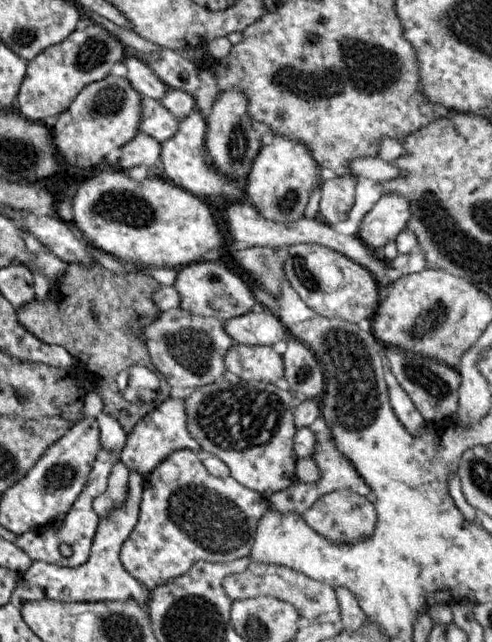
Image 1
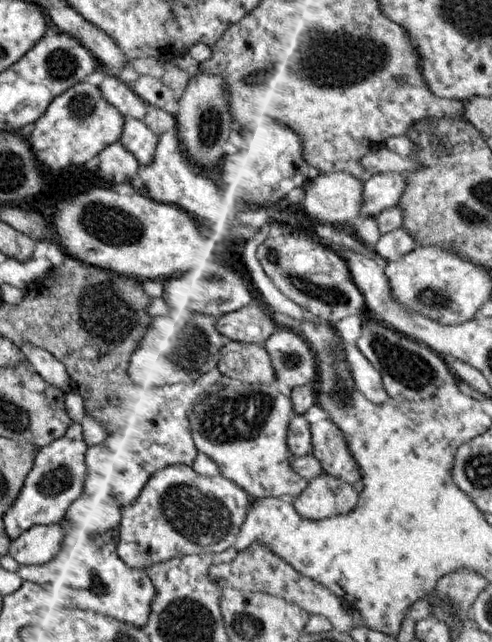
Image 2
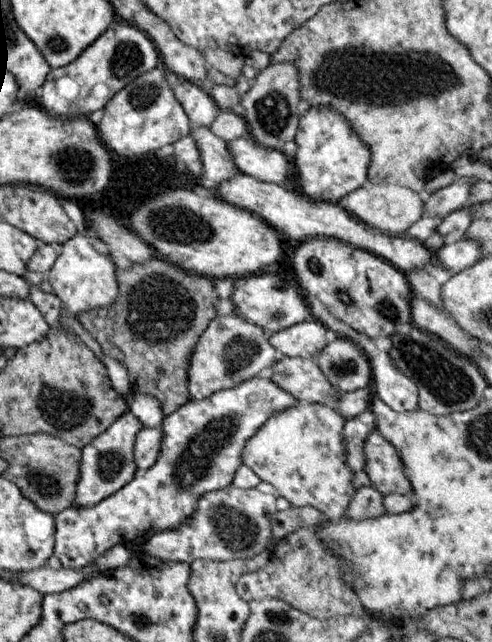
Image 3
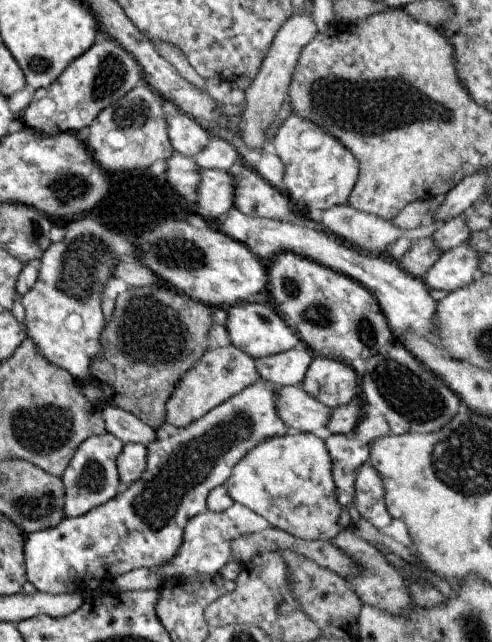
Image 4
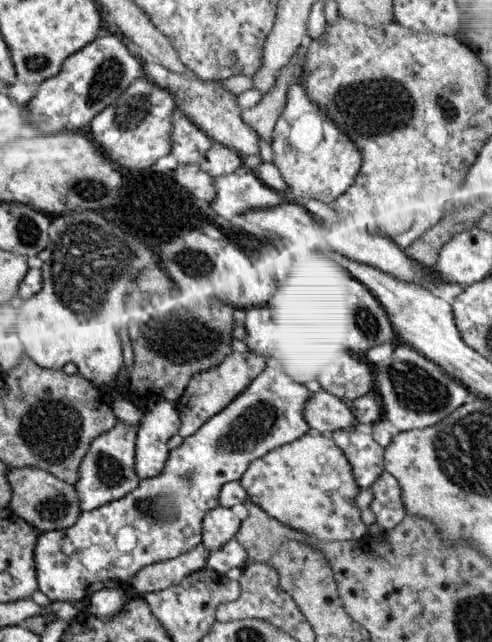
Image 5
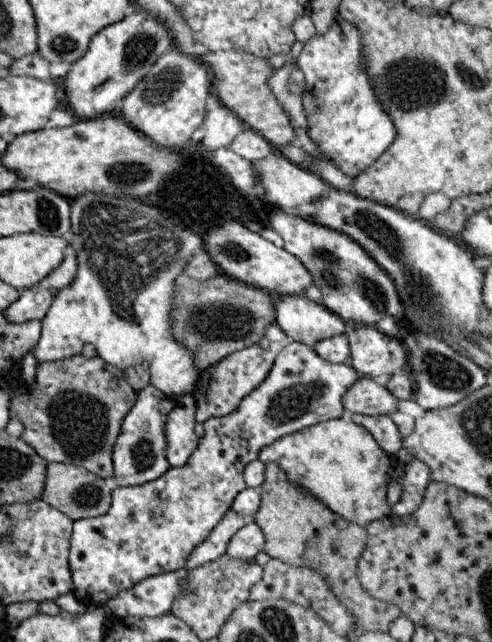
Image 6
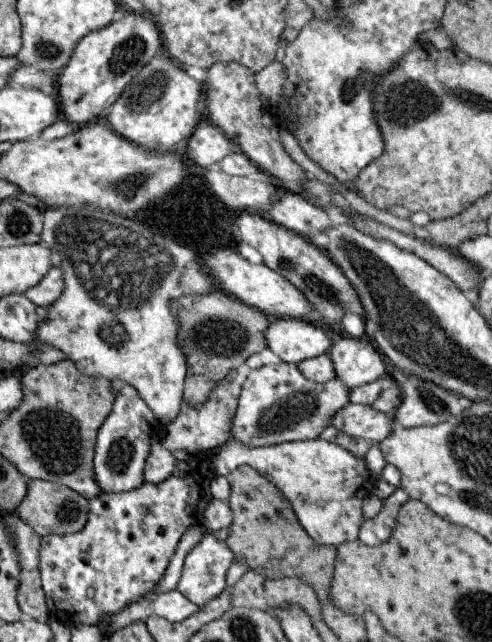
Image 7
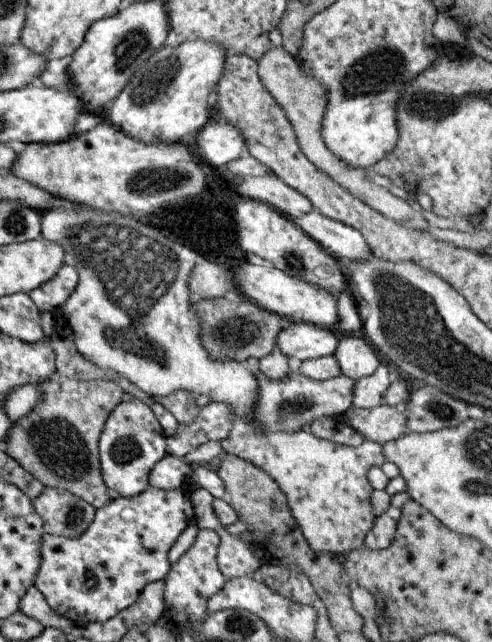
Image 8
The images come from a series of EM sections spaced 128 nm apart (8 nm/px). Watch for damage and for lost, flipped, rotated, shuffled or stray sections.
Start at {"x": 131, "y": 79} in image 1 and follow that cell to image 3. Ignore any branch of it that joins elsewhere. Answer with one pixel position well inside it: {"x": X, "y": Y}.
{"x": 197, "y": 104}

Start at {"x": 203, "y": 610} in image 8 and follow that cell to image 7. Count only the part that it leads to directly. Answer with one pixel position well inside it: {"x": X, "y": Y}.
{"x": 203, "y": 576}

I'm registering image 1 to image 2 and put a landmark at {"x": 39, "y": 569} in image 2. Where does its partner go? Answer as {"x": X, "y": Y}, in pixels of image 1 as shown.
{"x": 54, "y": 553}

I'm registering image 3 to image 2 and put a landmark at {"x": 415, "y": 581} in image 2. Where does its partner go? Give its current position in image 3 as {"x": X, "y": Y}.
{"x": 449, "y": 600}

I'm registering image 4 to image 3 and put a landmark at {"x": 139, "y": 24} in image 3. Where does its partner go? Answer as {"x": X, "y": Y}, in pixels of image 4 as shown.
{"x": 119, "y": 47}

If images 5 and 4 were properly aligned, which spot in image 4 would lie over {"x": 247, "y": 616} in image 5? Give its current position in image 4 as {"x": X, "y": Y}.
{"x": 242, "y": 617}

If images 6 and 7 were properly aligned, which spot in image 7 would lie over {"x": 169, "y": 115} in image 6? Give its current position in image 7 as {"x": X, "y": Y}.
{"x": 149, "y": 130}

